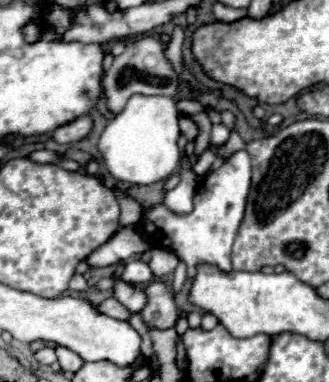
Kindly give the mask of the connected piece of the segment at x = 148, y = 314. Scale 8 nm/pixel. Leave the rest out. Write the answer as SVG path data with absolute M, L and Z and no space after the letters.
M152 281L146 287L148 303L144 311L140 311L140 319L150 329L168 329L176 321L176 305L174 295L164 287L162 281Z

